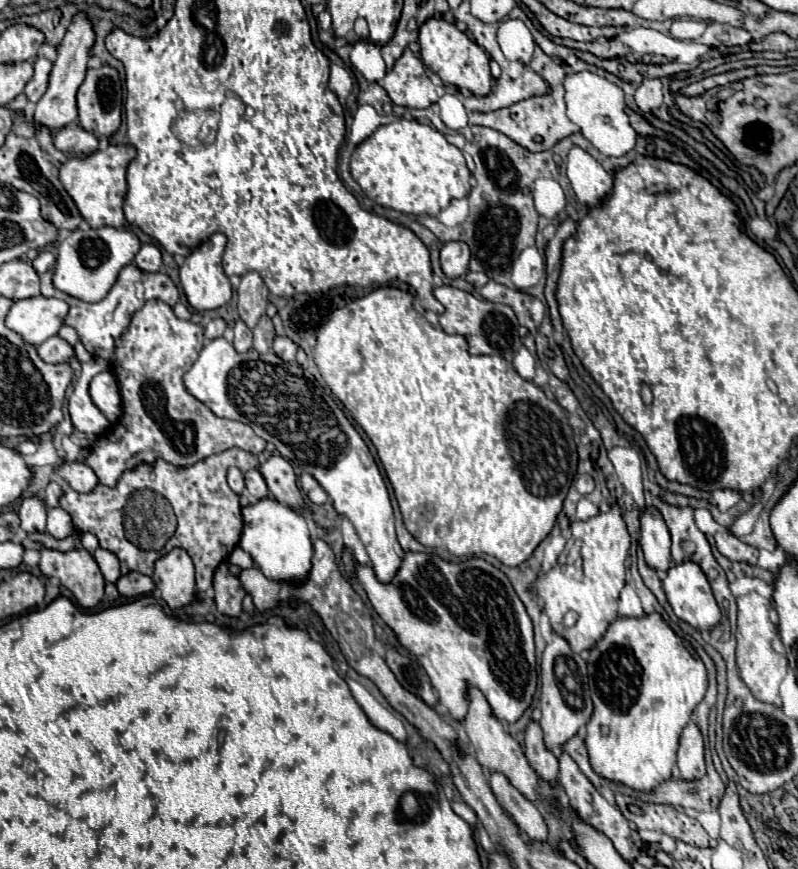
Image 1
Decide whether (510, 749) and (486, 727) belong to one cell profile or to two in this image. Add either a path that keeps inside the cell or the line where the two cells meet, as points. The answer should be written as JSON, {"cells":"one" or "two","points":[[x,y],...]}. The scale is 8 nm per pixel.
{"cells":"one","points":[[488,737]]}

